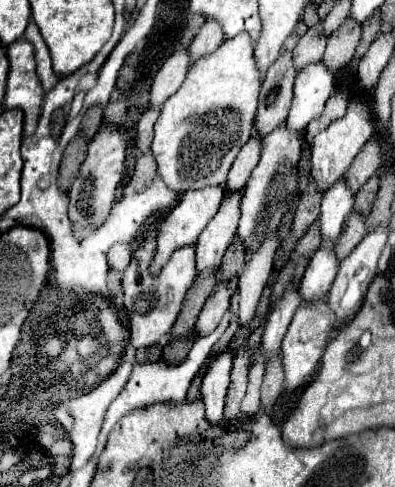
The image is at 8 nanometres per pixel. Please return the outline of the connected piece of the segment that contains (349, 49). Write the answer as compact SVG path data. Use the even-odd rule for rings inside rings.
M347 17L337 31L331 33L327 41L327 51L323 59L333 67L333 69L343 69L351 57L355 55L355 47L361 39L361 23L353 21L353 17Z

